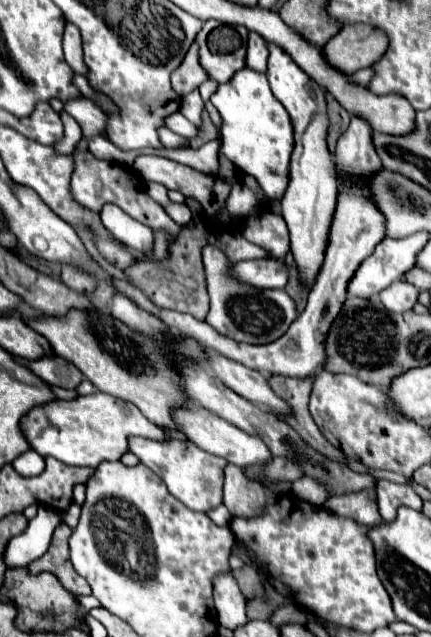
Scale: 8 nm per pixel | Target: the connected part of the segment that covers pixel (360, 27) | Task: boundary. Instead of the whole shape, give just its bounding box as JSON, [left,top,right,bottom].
[323,24,389,74]

